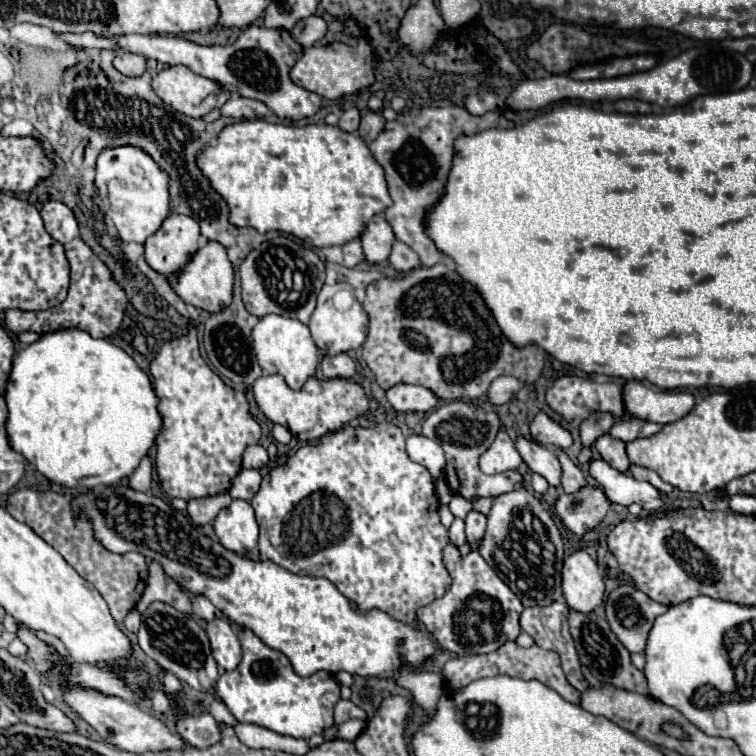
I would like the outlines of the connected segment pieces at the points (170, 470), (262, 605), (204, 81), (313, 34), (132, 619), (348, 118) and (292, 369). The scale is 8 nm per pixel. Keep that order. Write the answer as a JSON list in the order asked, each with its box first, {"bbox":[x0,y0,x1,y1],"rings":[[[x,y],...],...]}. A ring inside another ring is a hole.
[{"bbox":[151,324,261,498],"rings":[[[189,324],[187,333],[181,338],[169,340],[161,346],[159,354],[151,360],[153,386],[159,396],[159,410],[163,412],[163,430],[157,438],[157,456],[155,470],[161,482],[161,488],[171,498],[203,498],[211,494],[221,494],[229,488],[231,480],[241,470],[241,454],[249,444],[257,444],[261,438],[261,428],[249,414],[249,404],[243,392],[235,392],[227,386],[201,358],[197,329]]]},{"bbox":[71,484,439,678],"rings":[[[125,484],[95,486],[93,490],[75,494],[71,500],[71,508],[75,516],[83,514],[93,524],[93,536],[105,550],[115,554],[139,552],[151,560],[157,560],[171,580],[175,580],[193,594],[207,596],[231,622],[253,630],[253,634],[257,634],[267,646],[283,652],[299,676],[311,676],[319,670],[327,670],[331,674],[345,670],[359,676],[389,678],[399,670],[401,664],[417,666],[425,658],[431,658],[439,652],[437,644],[429,638],[425,630],[405,626],[379,610],[353,610],[349,606],[349,600],[325,578],[297,576],[271,560],[255,562],[223,548],[219,540],[205,536],[199,526],[193,526],[187,514],[177,512],[173,506],[165,504],[157,496],[137,492]]]},{"bbox":[153,66,231,118],"rings":[[[169,66],[161,70],[153,78],[153,90],[163,102],[173,106],[177,112],[193,118],[201,118],[213,108],[221,108],[221,104],[227,102],[231,96],[215,80],[199,76],[185,66]],[[209,94],[215,96],[215,102],[211,106],[201,106],[201,102]]]},{"bbox":[291,14,327,48],"rings":[[[315,14],[309,16],[309,18],[305,18],[305,20],[301,20],[301,22],[291,30],[293,38],[295,38],[303,48],[313,46],[313,42],[321,40],[321,38],[325,36],[325,32],[327,32],[325,20],[323,20],[321,16],[315,16]]]},{"bbox":[124,608,141,634],"rings":[[[133,608],[126,616],[124,620],[126,629],[134,634],[137,634],[141,626],[141,614]]]},{"bbox":[337,108,361,132],"rings":[[[349,108],[349,110],[345,110],[345,112],[341,114],[337,126],[339,126],[341,130],[345,130],[345,132],[357,132],[359,120],[361,120],[359,110],[357,110],[357,108]]]},{"bbox":[253,314,319,390],"rings":[[[269,314],[259,318],[259,322],[253,328],[253,350],[259,360],[259,366],[267,374],[283,374],[289,388],[299,390],[309,376],[315,374],[315,368],[319,364],[317,346],[309,334],[309,328],[293,318],[283,318],[277,314]]]}]

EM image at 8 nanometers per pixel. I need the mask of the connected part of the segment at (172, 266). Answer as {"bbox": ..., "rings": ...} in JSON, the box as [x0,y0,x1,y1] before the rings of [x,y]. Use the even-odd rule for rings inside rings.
{"bbox":[145,214,199,276],"rings":[[[171,214],[161,228],[145,240],[147,264],[165,276],[181,270],[199,250],[199,224],[191,216]]]}

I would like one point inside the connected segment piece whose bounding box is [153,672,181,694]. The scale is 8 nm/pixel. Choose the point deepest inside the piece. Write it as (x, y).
(170, 684)

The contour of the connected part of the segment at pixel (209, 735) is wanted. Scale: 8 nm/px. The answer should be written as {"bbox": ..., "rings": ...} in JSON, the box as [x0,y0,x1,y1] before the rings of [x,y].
{"bbox":[177,714,221,748],"rings":[[[211,714],[181,716],[177,722],[177,732],[185,742],[197,748],[207,748],[221,740],[221,730]]]}

